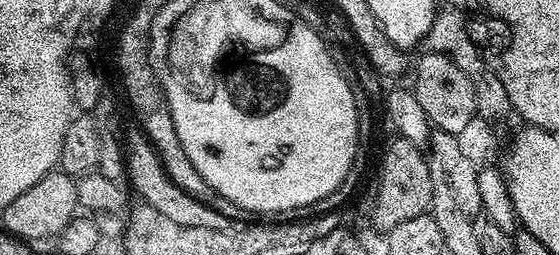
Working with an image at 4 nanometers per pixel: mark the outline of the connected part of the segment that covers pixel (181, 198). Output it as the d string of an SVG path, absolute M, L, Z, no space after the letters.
M137 123L127 124L124 129L124 156L126 158L126 177L129 181L129 188L133 196L148 207L156 207L160 215L173 219L175 223L180 223L180 227L208 227L209 229L232 229L235 228L236 222L232 219L224 219L216 211L212 211L206 205L201 205L188 191L176 187L172 179L164 171L160 163L158 148L146 138L146 132L142 126Z

